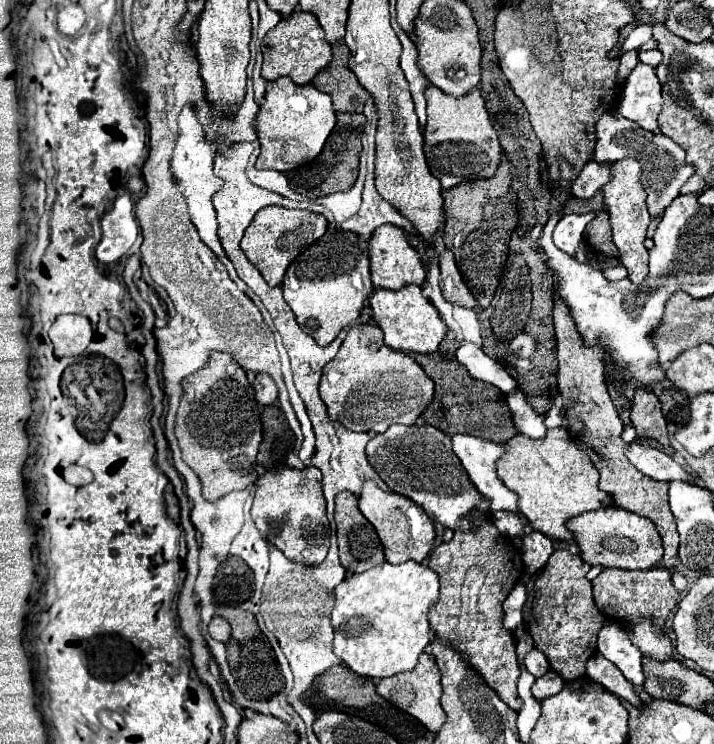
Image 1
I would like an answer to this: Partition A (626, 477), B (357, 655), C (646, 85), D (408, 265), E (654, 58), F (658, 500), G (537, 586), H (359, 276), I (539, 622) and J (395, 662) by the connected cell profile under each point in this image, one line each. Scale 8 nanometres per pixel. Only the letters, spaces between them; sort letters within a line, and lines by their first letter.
A F
B J
C
D
E
G I
H

